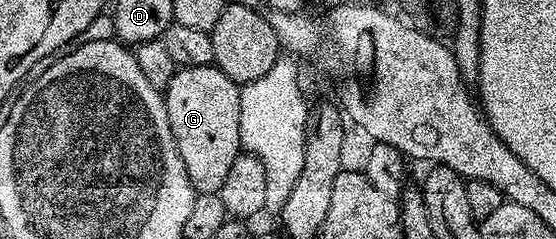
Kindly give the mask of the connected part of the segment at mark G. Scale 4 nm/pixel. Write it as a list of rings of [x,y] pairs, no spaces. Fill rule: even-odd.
[[[190,65],[178,68],[174,73],[171,83],[163,91],[165,106],[167,107],[167,119],[171,123],[171,135],[175,139],[175,147],[183,159],[183,167],[187,167],[187,179],[191,179],[191,187],[194,194],[216,193],[220,194],[223,182],[227,180],[227,174],[231,172],[231,163],[243,151],[241,144],[241,90],[238,85],[216,65]]]

